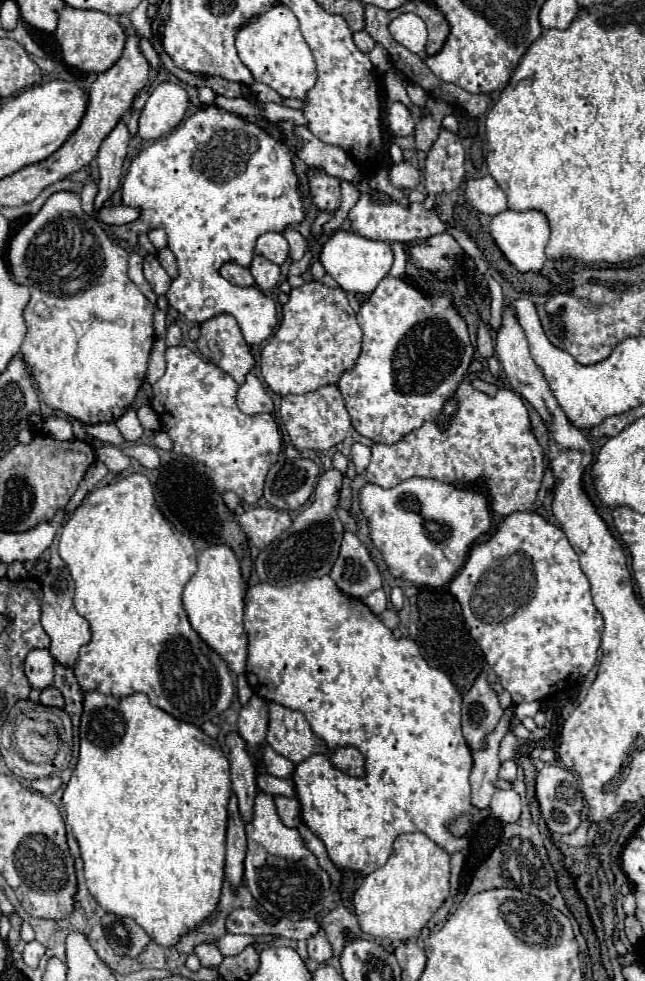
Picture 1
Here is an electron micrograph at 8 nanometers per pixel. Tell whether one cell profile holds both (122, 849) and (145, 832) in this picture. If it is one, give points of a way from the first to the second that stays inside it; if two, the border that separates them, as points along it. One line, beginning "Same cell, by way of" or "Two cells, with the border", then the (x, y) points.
Same cell, by way of (135, 843)

